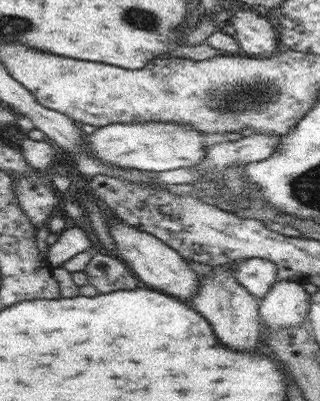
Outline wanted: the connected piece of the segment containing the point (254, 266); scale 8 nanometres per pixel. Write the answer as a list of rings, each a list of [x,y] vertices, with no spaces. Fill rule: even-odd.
[[[243,258],[232,265],[236,281],[257,298],[263,298],[278,281],[277,267],[268,259]]]

